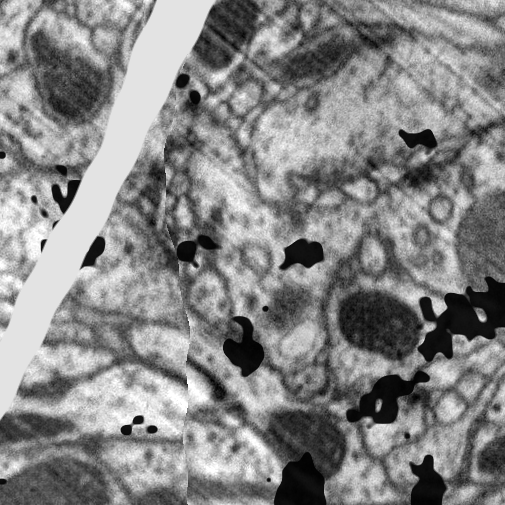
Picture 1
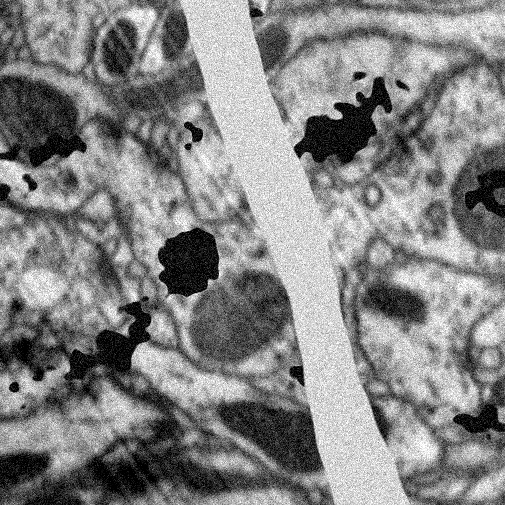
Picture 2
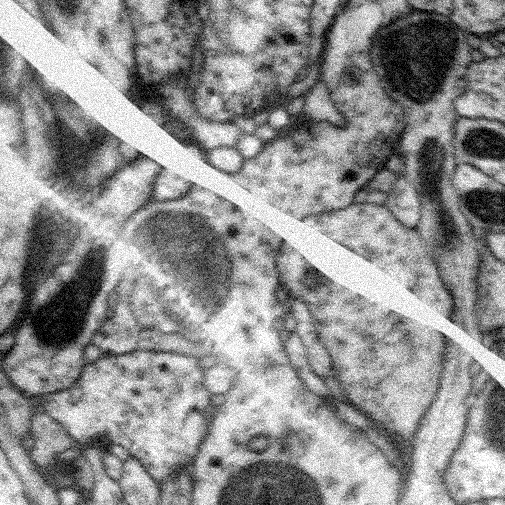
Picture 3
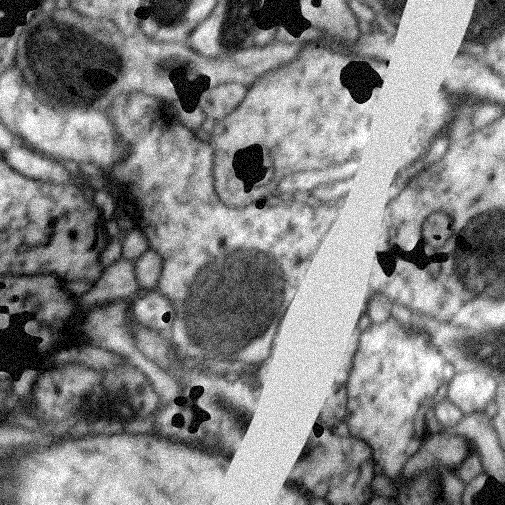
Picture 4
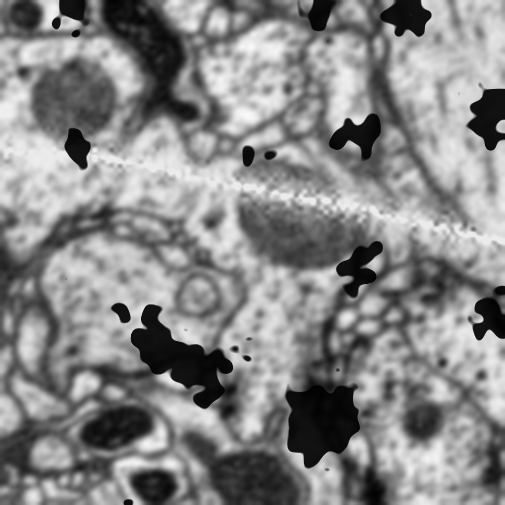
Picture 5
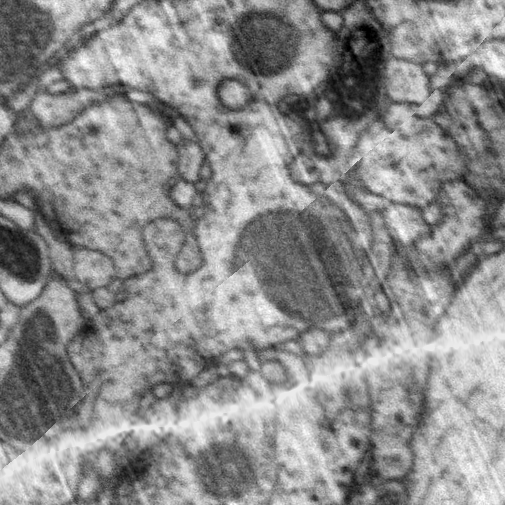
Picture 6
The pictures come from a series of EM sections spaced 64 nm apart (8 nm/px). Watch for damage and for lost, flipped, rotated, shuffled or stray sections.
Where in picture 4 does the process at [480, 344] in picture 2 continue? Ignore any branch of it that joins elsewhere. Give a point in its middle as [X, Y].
[470, 391]

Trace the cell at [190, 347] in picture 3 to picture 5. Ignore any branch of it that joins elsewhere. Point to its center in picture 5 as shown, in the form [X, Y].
[271, 134]

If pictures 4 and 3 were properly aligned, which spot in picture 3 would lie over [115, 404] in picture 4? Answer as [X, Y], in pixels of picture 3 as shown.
[63, 158]

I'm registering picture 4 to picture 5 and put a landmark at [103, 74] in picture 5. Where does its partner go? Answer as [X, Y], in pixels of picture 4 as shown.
[488, 291]

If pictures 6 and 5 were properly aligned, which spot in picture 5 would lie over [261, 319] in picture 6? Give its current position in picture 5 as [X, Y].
[328, 289]

